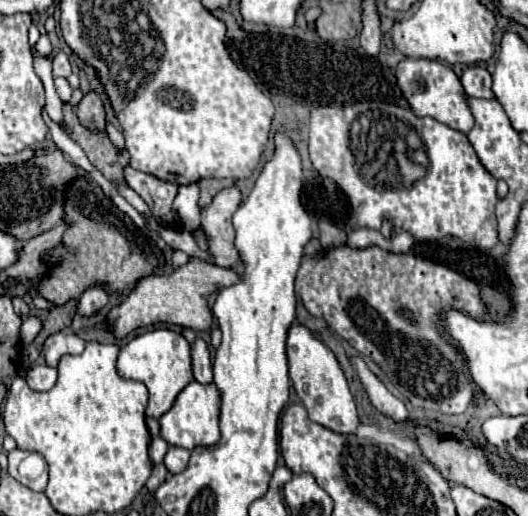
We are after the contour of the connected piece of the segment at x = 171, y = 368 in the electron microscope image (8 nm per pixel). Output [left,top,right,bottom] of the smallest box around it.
[118,329,194,419]

